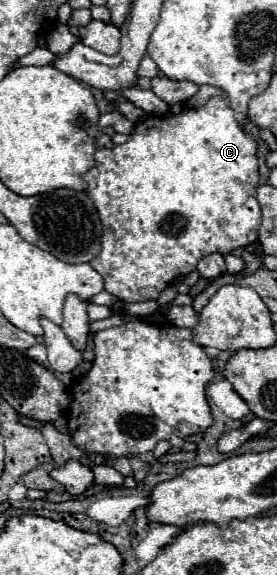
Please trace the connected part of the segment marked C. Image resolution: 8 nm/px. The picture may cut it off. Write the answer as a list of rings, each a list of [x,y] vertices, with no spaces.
[[[218,96],[218,98],[210,98],[210,102],[206,102],[200,108],[188,108],[182,110],[180,114],[172,114],[168,118],[160,118],[160,116],[148,116],[146,120],[142,120],[140,124],[136,124],[134,132],[130,134],[130,138],[124,144],[118,144],[114,148],[98,148],[96,150],[96,166],[92,170],[88,170],[84,174],[84,180],[88,182],[88,198],[94,202],[100,220],[102,220],[102,250],[100,254],[90,262],[90,266],[104,278],[104,290],[118,296],[122,302],[144,302],[144,300],[156,300],[158,294],[176,278],[190,274],[192,270],[196,270],[196,264],[200,258],[208,256],[208,254],[228,254],[234,248],[244,248],[248,244],[254,244],[258,238],[258,226],[260,226],[260,204],[256,200],[256,188],[258,188],[258,142],[240,126],[240,122],[234,116],[236,112],[228,106],[226,96]]]

